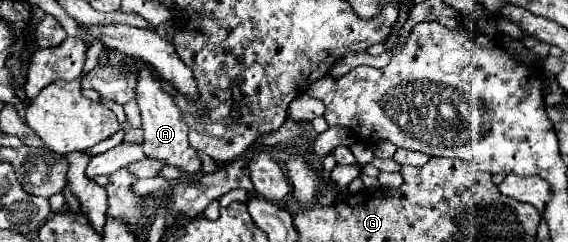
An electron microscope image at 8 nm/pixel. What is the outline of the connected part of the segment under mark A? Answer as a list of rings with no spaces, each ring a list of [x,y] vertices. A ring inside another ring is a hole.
[[[142,67],[138,73],[136,83],[136,101],[142,113],[142,129],[144,129],[144,153],[152,159],[162,159],[168,165],[180,167],[184,173],[198,173],[200,171],[200,159],[196,151],[188,143],[188,125],[182,121],[182,111],[178,105],[174,105],[174,99],[170,93],[162,89],[160,79],[154,75],[150,67]]]

